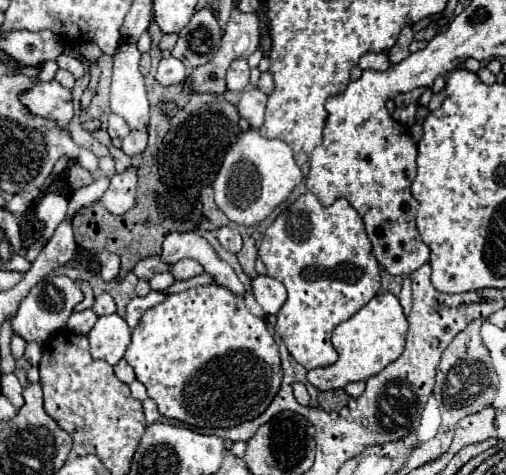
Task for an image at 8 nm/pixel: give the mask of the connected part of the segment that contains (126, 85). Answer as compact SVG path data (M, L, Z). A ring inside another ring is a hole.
M126 44L116 50L110 86L110 108L114 114L122 116L132 130L148 130L150 106L138 62L140 52L136 44Z

